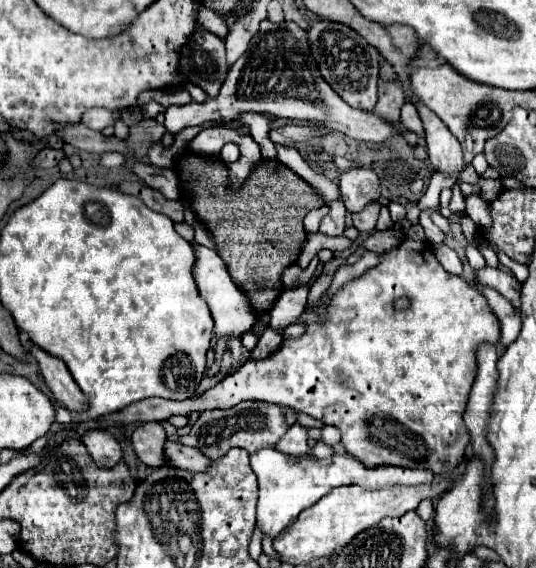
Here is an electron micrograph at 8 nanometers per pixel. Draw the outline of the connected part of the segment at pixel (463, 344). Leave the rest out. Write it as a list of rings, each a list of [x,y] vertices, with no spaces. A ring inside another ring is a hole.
[[[405,237],[399,245],[395,245],[393,249],[389,251],[383,251],[379,253],[379,263],[365,271],[363,277],[357,277],[353,279],[351,283],[347,283],[343,289],[337,291],[337,295],[333,295],[331,303],[329,303],[329,309],[327,309],[327,321],[319,327],[317,325],[317,315],[311,313],[311,315],[301,315],[301,321],[307,323],[307,331],[297,337],[297,339],[283,339],[279,349],[267,357],[267,359],[261,359],[261,361],[249,361],[245,363],[241,369],[237,369],[233,375],[227,375],[225,379],[221,379],[219,383],[215,383],[211,389],[207,389],[201,397],[189,397],[185,401],[169,401],[169,399],[143,399],[143,401],[137,401],[137,403],[131,403],[129,407],[125,407],[123,411],[119,413],[113,413],[113,415],[107,415],[107,417],[99,417],[99,419],[89,419],[85,423],[81,423],[77,429],[71,429],[71,431],[63,431],[63,433],[57,433],[49,439],[45,451],[65,439],[65,437],[81,437],[83,429],[91,429],[91,427],[101,427],[103,423],[133,423],[133,421],[167,421],[169,417],[173,415],[191,415],[193,411],[205,411],[205,409],[231,409],[233,405],[241,403],[241,401],[269,401],[269,403],[277,403],[277,405],[285,405],[285,407],[291,407],[295,411],[303,411],[307,415],[311,415],[313,419],[319,419],[323,421],[325,425],[333,425],[341,431],[341,443],[345,447],[347,453],[351,453],[351,457],[363,461],[363,465],[367,467],[379,467],[379,465],[401,465],[401,467],[421,467],[421,469],[431,469],[433,473],[447,473],[451,471],[465,455],[465,447],[469,445],[469,435],[467,435],[467,429],[463,425],[463,413],[465,413],[465,405],[467,405],[467,397],[469,397],[469,391],[471,391],[471,385],[473,385],[473,377],[475,377],[475,349],[479,343],[483,341],[489,341],[489,343],[497,343],[499,341],[499,323],[497,323],[497,317],[491,313],[489,305],[487,305],[487,299],[473,287],[469,285],[463,277],[459,275],[451,275],[447,273],[441,263],[437,261],[435,253],[433,253],[433,247],[427,245],[425,241],[417,241],[417,239],[411,239],[411,237]],[[399,297],[407,297],[411,301],[411,307],[405,309],[405,311],[395,311],[393,303],[395,299]]]

